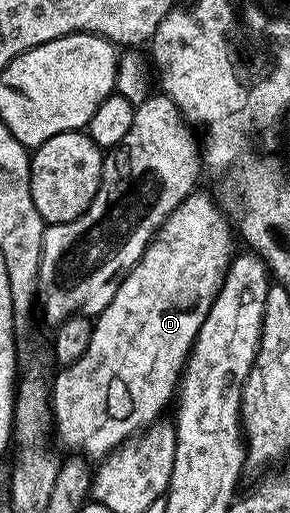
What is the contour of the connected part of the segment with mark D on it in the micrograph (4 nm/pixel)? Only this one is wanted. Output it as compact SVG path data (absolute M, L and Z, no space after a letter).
M200 193L189 194L161 224L151 244L142 252L138 264L120 279L114 300L110 300L103 312L95 315L90 348L86 348L74 364L63 367L57 378L55 375L51 383L54 438L68 452L79 452L89 460L103 460L117 446L135 439L157 421L163 415L160 413L167 408L168 401L169 406L173 401L188 353L196 343L198 328L202 328L202 320L206 320L234 257L233 223L213 195L211 198Z

